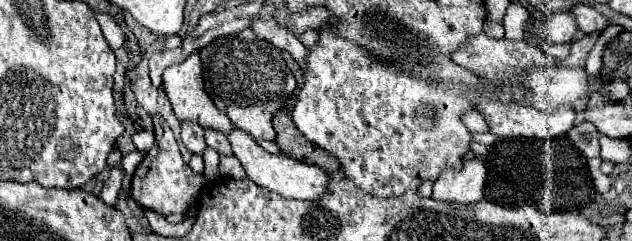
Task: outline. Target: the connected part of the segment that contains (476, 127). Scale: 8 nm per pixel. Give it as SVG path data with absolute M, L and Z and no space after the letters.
M474 110L472 114L468 112L462 120L464 120L464 124L468 126L468 130L470 130L470 132L488 132L488 130L490 130L490 128L488 128L488 124L486 124L484 114L480 114L478 110Z

